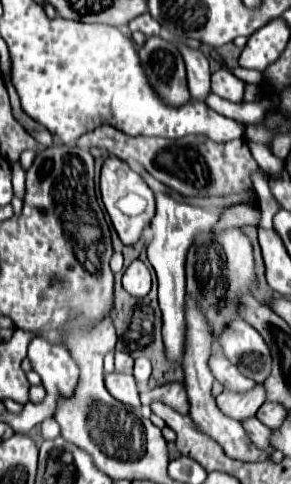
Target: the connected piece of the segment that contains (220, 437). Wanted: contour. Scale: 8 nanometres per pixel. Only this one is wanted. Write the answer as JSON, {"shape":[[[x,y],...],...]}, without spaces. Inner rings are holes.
{"shape":[[[187,294],[185,300],[185,360],[181,360],[183,372],[185,372],[185,388],[187,388],[187,398],[189,398],[189,416],[193,416],[193,424],[197,424],[197,428],[201,428],[201,432],[205,432],[207,436],[213,436],[213,440],[217,440],[217,444],[221,444],[223,452],[233,458],[233,460],[241,460],[241,462],[265,462],[269,458],[267,452],[261,452],[245,434],[241,422],[227,418],[219,412],[219,408],[215,408],[215,398],[211,396],[211,384],[213,384],[213,374],[207,366],[207,360],[211,356],[213,350],[213,330],[209,328],[209,322],[205,320],[205,314],[201,312],[201,308],[197,308],[197,304],[193,304],[193,298]]]}

